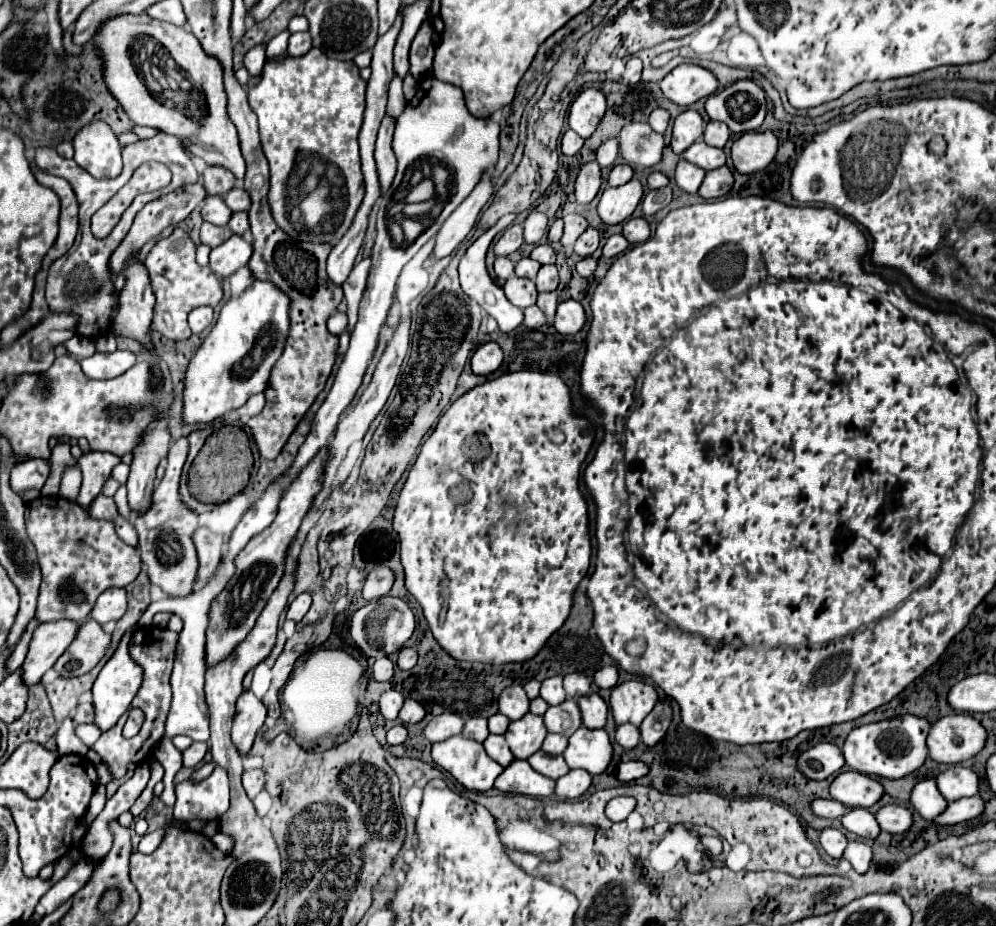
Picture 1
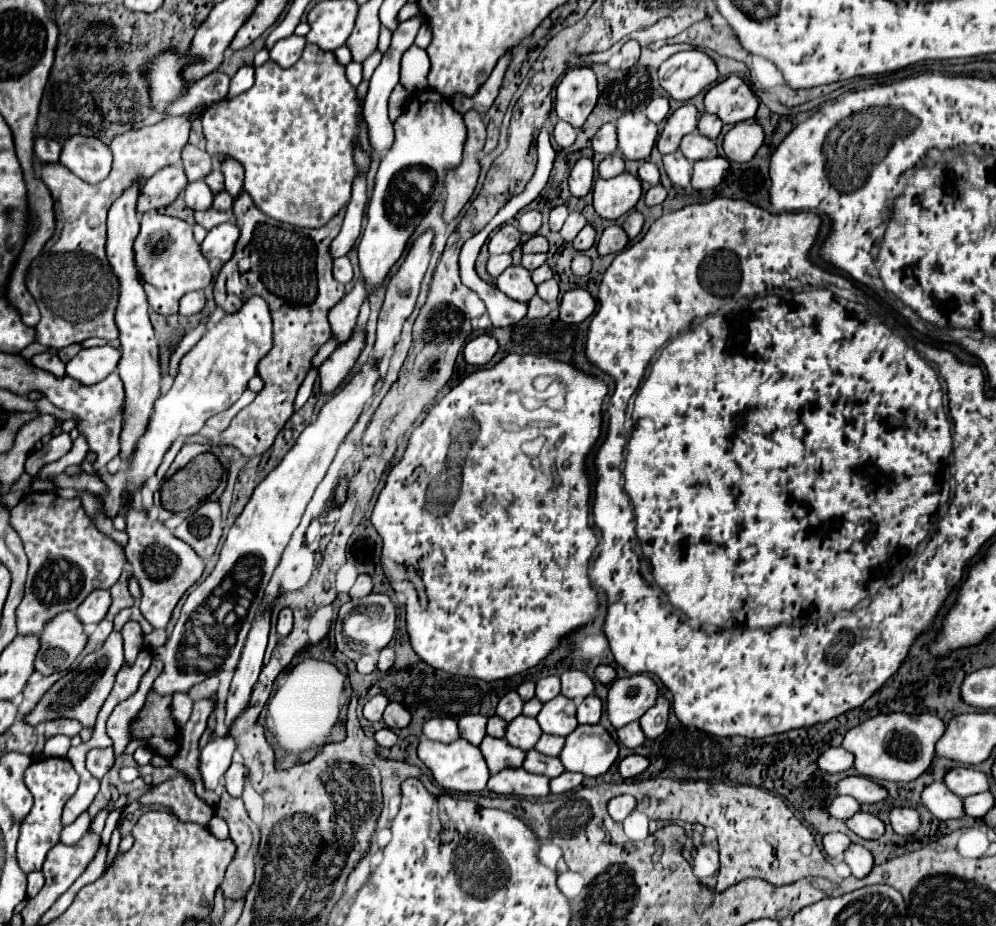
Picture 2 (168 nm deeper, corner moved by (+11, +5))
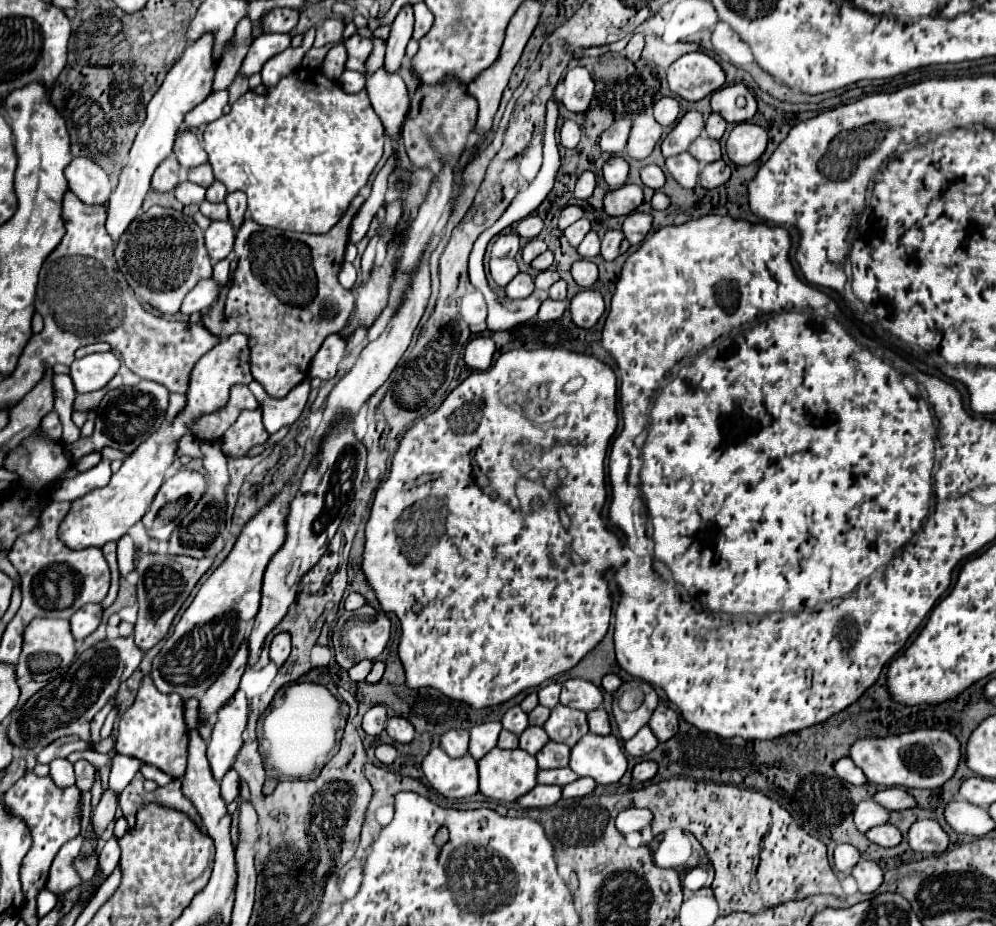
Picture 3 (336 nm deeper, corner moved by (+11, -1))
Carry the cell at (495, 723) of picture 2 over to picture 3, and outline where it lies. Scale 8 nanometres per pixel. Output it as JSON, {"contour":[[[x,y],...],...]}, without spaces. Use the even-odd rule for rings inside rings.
{"contour":[[[503,729],[501,735],[499,735],[499,741],[497,741],[497,747],[501,747],[501,749],[517,749],[517,743],[519,743],[517,735]]]}

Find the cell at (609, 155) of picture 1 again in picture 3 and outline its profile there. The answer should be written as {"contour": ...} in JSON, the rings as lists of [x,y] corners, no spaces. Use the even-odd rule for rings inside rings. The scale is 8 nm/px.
{"contour":[[[631,119],[615,121],[599,139],[601,151],[609,155],[621,155],[629,137],[629,129],[631,129]]]}

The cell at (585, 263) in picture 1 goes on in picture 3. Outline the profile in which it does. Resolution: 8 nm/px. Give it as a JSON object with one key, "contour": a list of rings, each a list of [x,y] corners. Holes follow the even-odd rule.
{"contour":[[[581,259],[581,261],[573,263],[571,275],[573,275],[573,279],[575,279],[577,285],[581,285],[581,287],[591,287],[591,285],[597,281],[597,265],[595,265],[593,261]]]}

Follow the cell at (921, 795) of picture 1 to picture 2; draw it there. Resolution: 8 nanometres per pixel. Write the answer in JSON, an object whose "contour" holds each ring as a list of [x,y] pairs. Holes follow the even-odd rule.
{"contour":[[[933,783],[929,785],[923,795],[923,805],[941,821],[949,821],[949,819],[961,819],[965,817],[965,809],[963,809],[963,799],[957,797],[953,791],[947,789],[945,783]]]}

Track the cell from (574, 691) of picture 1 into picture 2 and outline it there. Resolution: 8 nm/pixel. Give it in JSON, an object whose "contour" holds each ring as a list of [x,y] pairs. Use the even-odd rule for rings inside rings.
{"contour":[[[565,671],[561,675],[561,695],[569,697],[575,703],[581,703],[585,697],[593,695],[595,683],[585,671]]]}

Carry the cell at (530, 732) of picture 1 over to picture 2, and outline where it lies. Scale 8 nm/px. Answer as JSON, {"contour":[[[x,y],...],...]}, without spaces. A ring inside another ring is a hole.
{"contour":[[[519,715],[517,719],[513,719],[509,725],[507,725],[507,743],[509,745],[515,745],[523,751],[529,751],[537,745],[539,737],[543,735],[537,719],[529,719],[525,715]]]}

